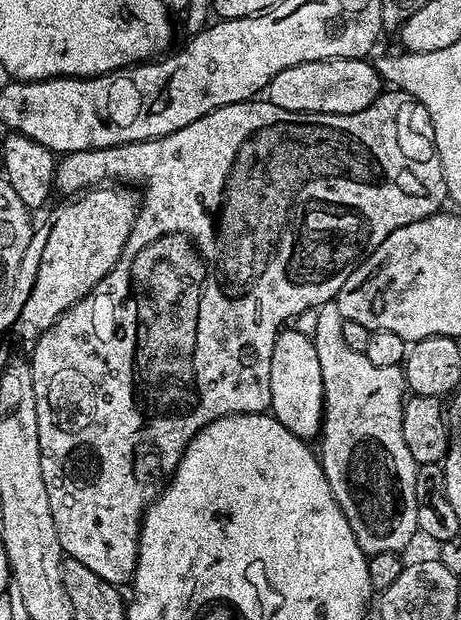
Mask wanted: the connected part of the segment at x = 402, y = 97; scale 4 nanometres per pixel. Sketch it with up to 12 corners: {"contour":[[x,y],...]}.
{"contour":[[238,101],[64,153],[143,188],[34,342],[67,557],[134,578],[277,331],[444,208],[433,123]]}

